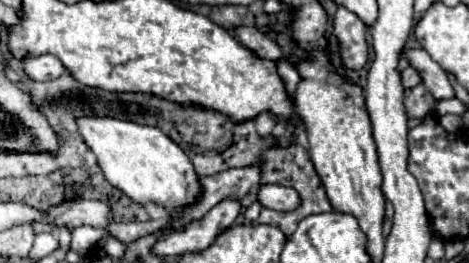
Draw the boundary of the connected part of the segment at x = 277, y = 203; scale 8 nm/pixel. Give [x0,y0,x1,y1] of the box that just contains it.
[258,185,300,211]

